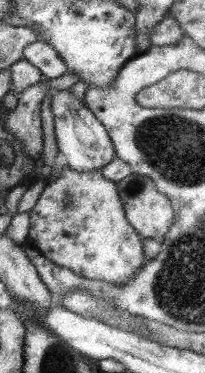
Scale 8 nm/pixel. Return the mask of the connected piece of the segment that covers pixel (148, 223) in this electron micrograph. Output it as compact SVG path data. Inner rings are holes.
M135 172L116 185L132 227L143 239L163 239L176 221L171 198L158 190L148 176Z

